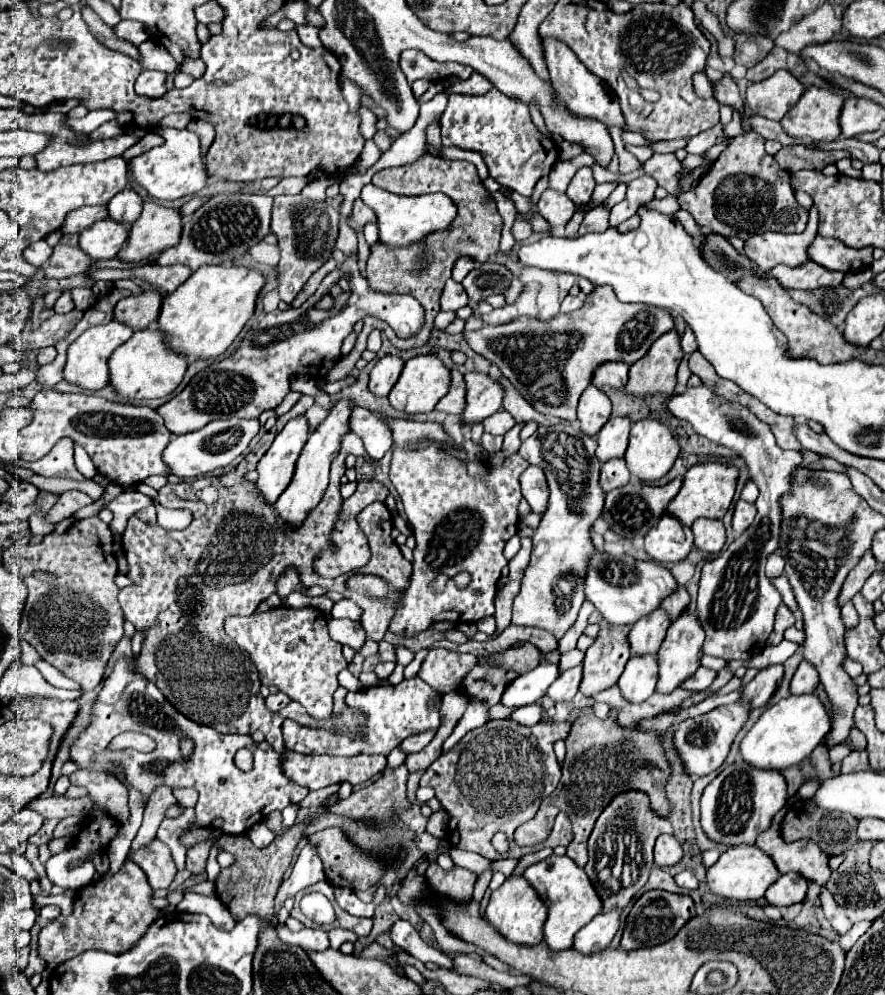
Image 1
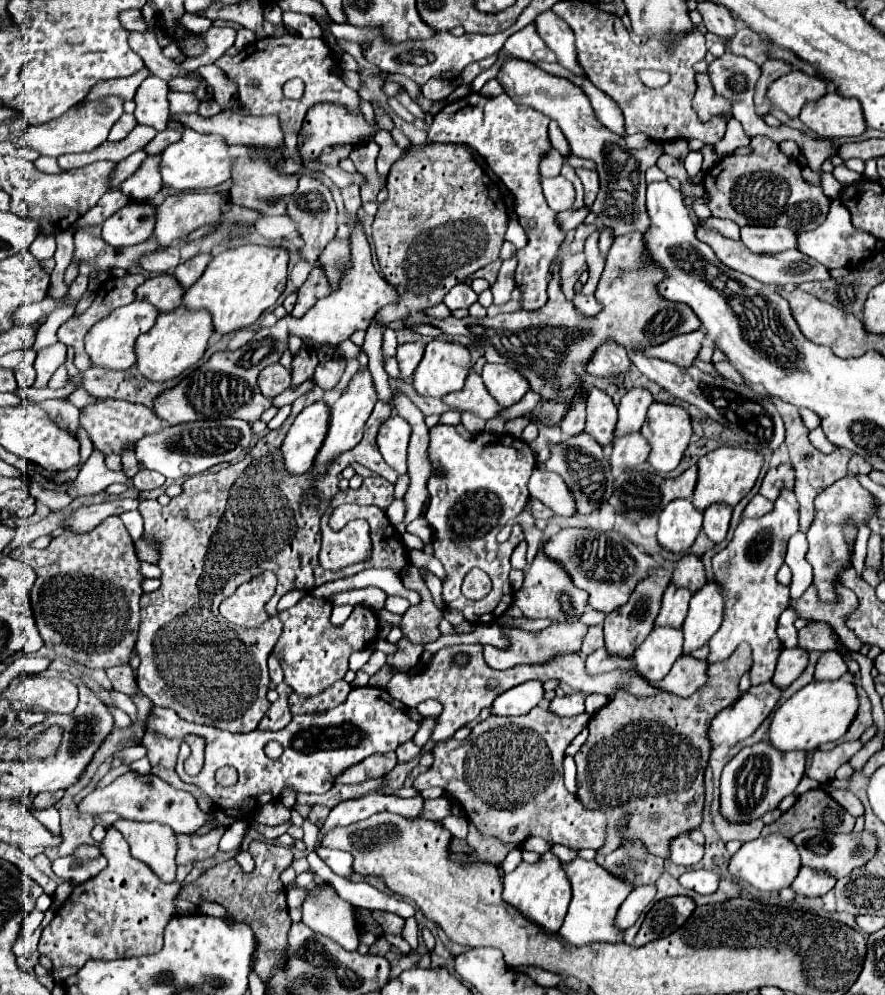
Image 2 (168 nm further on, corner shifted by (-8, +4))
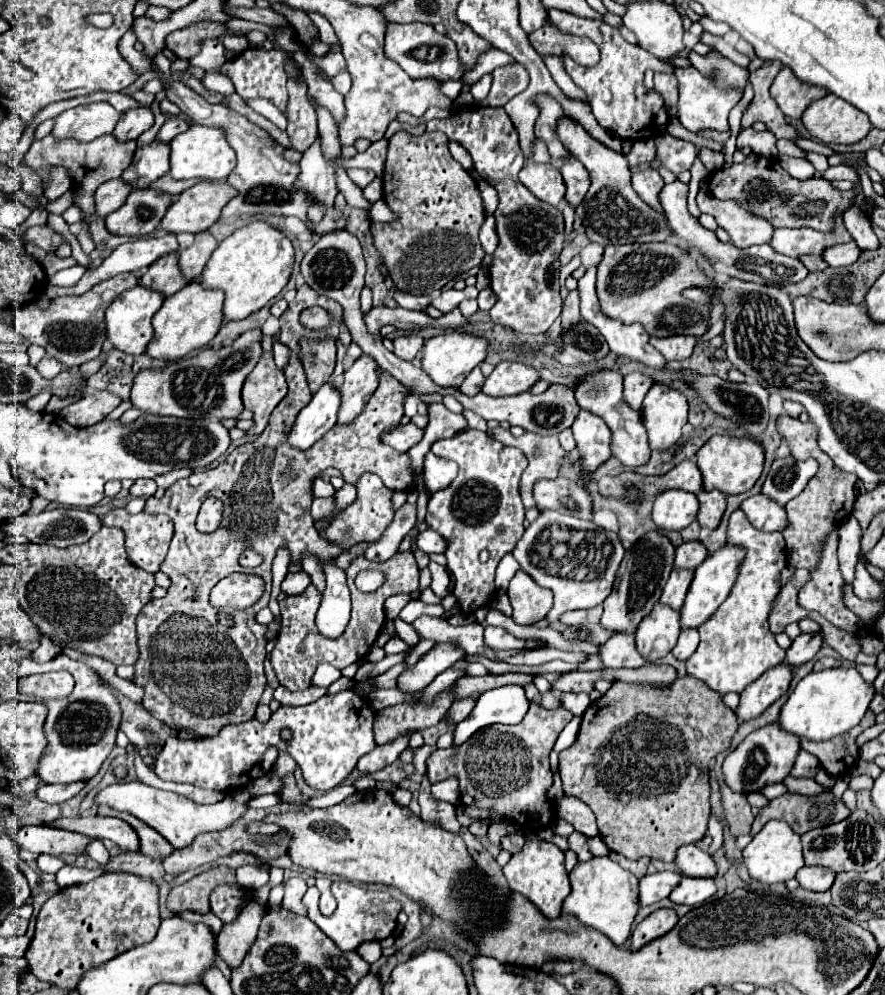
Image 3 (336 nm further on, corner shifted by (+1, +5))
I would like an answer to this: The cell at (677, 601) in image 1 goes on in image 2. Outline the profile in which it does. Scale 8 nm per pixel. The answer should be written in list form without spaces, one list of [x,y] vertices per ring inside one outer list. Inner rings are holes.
[[[683,555],[683,559],[677,563],[677,569],[671,577],[673,585],[685,587],[691,593],[697,593],[705,585],[705,571],[703,563],[695,555]]]

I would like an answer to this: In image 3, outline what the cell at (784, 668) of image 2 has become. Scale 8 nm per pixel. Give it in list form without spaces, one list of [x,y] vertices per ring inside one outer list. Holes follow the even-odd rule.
[[[818,632],[818,634],[800,634],[792,642],[792,646],[788,648],[784,662],[794,664],[794,666],[800,666],[800,664],[812,660],[816,656],[816,652],[822,648],[822,644],[824,644],[822,632]]]

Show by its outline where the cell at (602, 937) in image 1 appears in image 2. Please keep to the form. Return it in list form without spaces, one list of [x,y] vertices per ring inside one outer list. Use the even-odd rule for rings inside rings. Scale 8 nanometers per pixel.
[[[643,885],[633,889],[629,897],[623,901],[623,905],[619,907],[619,913],[615,917],[615,923],[619,925],[619,929],[627,931],[637,921],[641,911],[651,903],[653,897],[655,897],[655,885]]]

